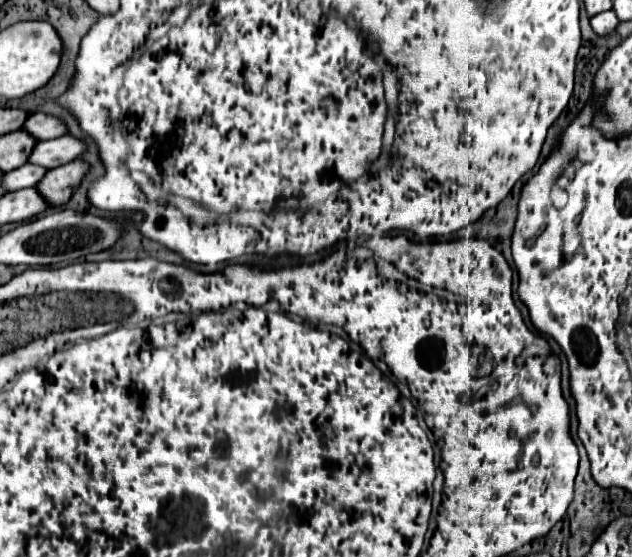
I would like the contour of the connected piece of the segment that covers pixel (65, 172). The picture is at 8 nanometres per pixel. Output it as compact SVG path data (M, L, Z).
M72 161L60 167L48 169L42 181L36 185L36 189L50 207L60 207L76 191L84 173L86 173L86 165L82 161Z

